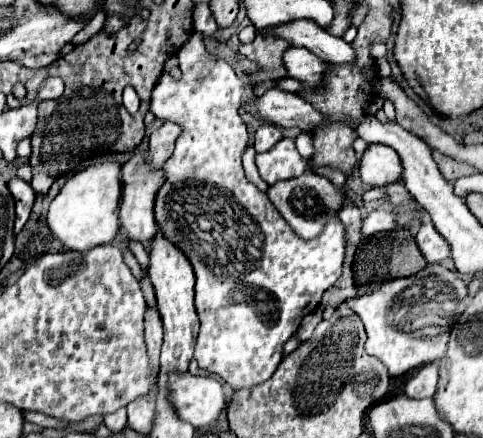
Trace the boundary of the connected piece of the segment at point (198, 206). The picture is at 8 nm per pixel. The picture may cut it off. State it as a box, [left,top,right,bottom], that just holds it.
[150,32,346,390]

